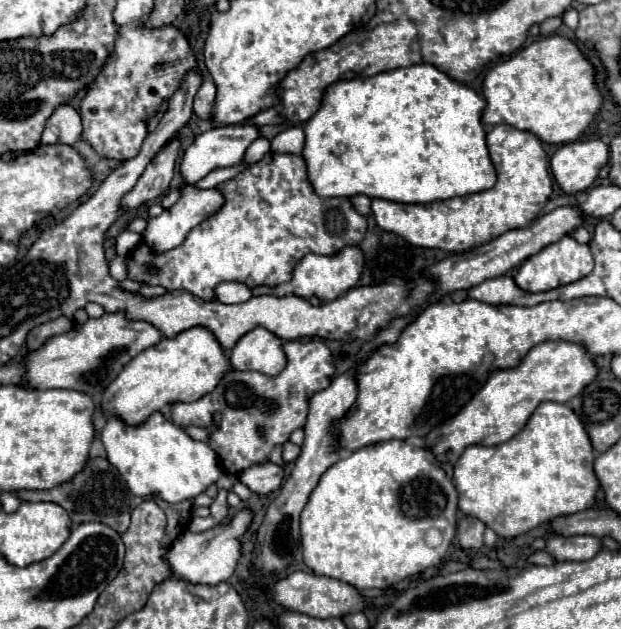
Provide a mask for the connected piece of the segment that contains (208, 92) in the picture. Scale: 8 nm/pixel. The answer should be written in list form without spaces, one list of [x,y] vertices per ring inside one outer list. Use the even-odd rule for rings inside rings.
[[[206,79],[196,97],[194,97],[194,113],[198,113],[200,119],[208,121],[212,119],[212,109],[214,109],[214,103],[216,103],[216,87],[214,87],[214,81],[212,79]]]

